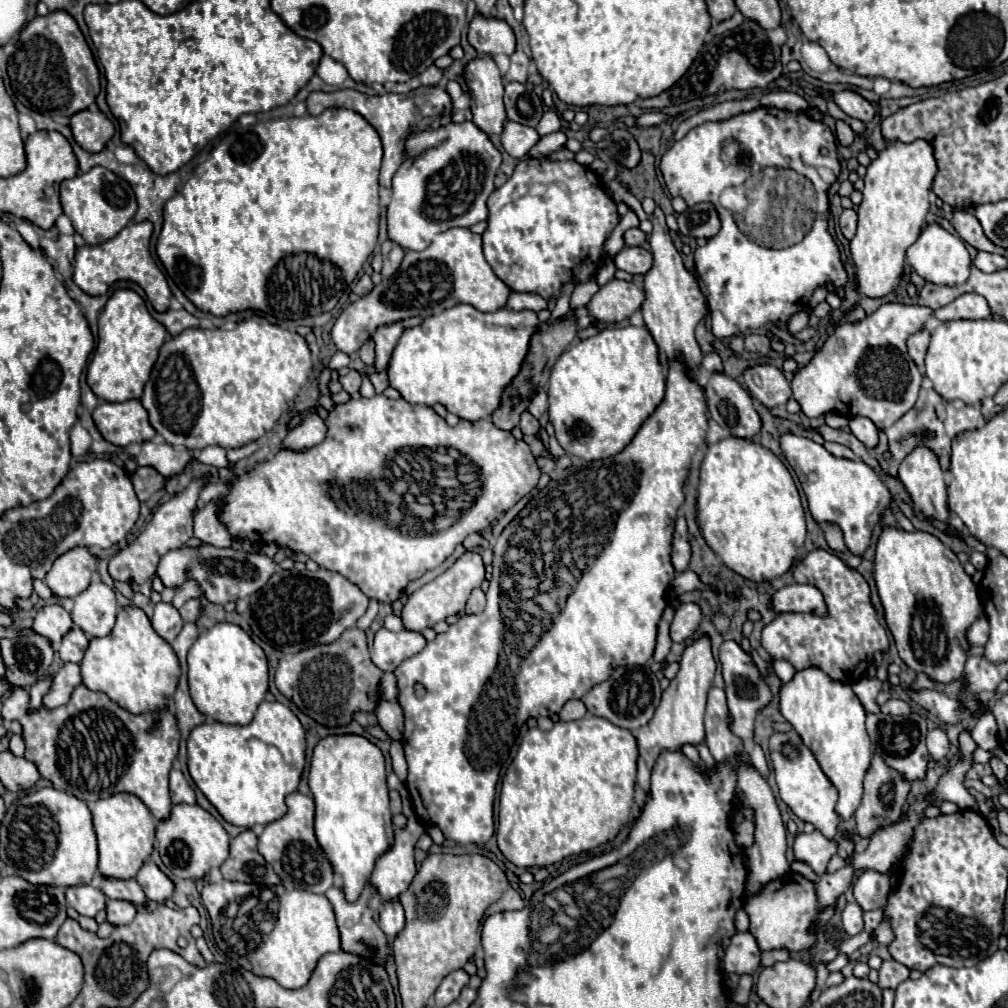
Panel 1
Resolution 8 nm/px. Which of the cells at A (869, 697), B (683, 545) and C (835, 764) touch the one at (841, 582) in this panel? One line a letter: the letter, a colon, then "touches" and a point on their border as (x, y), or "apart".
A: touches (857, 680)
B: apart
C: touches (827, 673)

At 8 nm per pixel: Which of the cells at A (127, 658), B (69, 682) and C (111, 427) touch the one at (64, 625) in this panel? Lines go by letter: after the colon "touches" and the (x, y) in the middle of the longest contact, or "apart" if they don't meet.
A: apart
B: apart
C: apart

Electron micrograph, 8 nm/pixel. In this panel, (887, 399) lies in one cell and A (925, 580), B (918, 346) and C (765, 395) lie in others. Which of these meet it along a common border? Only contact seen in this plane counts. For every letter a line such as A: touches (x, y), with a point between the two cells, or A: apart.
A: apart
B: touches (907, 349)
C: touches (790, 389)

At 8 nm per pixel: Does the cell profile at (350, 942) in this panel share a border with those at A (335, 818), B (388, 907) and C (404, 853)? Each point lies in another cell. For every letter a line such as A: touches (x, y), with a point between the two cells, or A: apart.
A: touches (346, 896)
B: touches (383, 931)
C: touches (376, 889)

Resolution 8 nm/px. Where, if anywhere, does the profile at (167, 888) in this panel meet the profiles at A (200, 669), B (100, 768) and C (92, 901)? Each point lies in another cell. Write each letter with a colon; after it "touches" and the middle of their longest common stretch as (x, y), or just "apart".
A: apart
B: apart
C: apart

